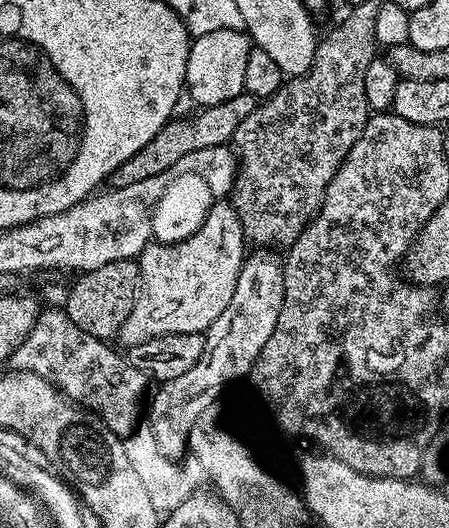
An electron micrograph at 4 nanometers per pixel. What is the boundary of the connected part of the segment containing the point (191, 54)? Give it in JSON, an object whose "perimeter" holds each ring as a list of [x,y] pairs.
{"perimeter":[[[238,28],[213,30],[211,34],[202,34],[189,43],[184,83],[187,95],[192,95],[196,106],[218,106],[244,91],[246,58],[250,58],[252,47],[248,33]]]}

